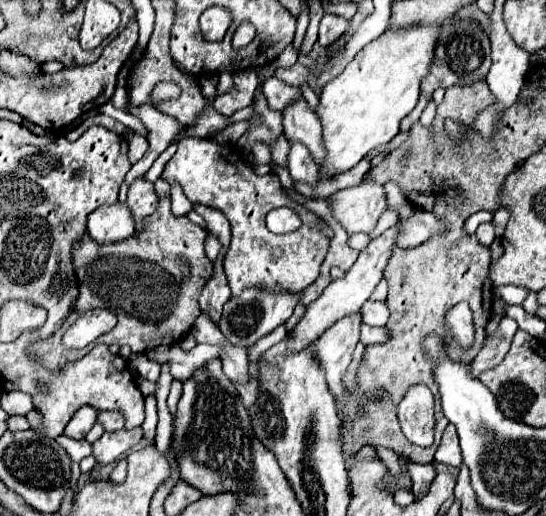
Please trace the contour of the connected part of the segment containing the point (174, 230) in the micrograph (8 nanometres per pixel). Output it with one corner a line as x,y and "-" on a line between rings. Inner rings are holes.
160,197
156,211
146,217
142,225
142,229
122,241
102,245
84,233
74,243
72,267
80,289
74,311
88,311
96,307
114,309
118,315
118,325
112,329
112,333
102,335
82,351
60,353
60,339
68,327
68,321
48,339
32,343
30,353
38,355
40,359
50,359
50,369
64,369
68,363
80,359
98,343
128,345
134,353
146,353
158,345
174,345
196,321
200,313
198,297
212,273
212,263
204,253
206,231
200,225
194,225
188,217
172,215
170,197
-
180,257
190,261
190,279
180,279

